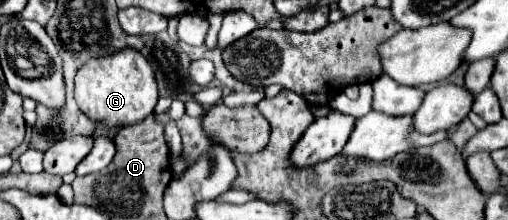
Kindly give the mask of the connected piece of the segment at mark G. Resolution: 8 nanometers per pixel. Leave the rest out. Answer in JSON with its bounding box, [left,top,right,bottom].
[74,47,158,127]

